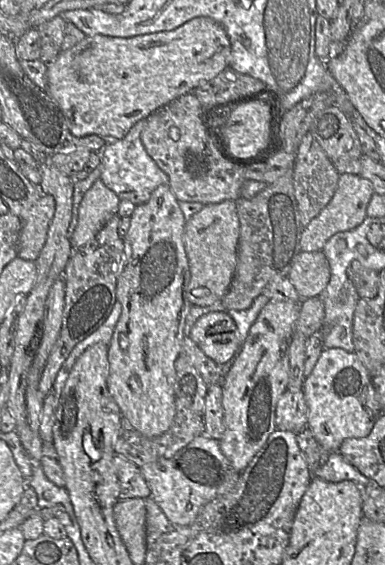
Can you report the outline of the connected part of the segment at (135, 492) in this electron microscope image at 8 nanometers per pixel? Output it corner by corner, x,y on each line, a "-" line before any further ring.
114,456
113,465
119,481
118,500
150,497
150,489
141,469
121,456

